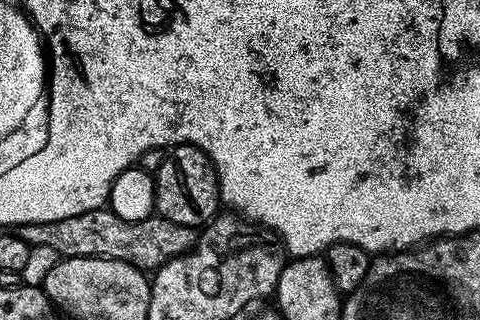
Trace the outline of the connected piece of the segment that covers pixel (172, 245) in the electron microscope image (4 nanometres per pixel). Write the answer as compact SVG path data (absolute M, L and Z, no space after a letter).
M109 209L81 213L77 217L65 217L61 221L24 223L17 233L31 248L49 245L49 249L57 249L60 257L120 259L136 269L158 269L169 260L192 250L198 239L196 228L173 223L165 217L154 215L145 221L121 221L121 217L117 217Z

